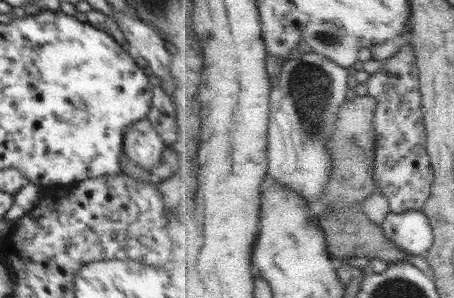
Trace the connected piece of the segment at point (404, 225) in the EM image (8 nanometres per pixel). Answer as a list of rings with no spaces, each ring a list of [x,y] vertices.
[[[424,210],[392,212],[383,224],[386,235],[411,255],[428,255],[434,244],[435,229]]]

